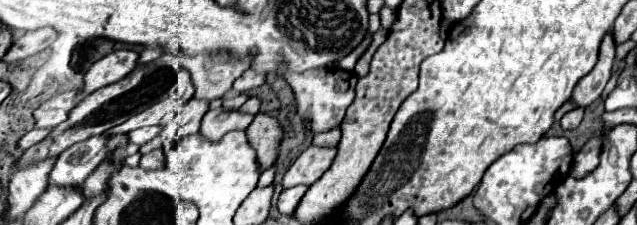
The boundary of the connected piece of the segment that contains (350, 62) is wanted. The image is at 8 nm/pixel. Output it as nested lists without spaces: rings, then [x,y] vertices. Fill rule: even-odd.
[[[366,36],[364,38],[364,42],[354,50],[354,52],[350,52],[346,58],[342,58],[340,62],[338,62],[338,66],[342,68],[342,70],[354,70],[354,64],[356,64],[356,60],[362,56],[362,52],[368,48],[368,44],[370,44],[370,40],[372,40],[372,36]]]

